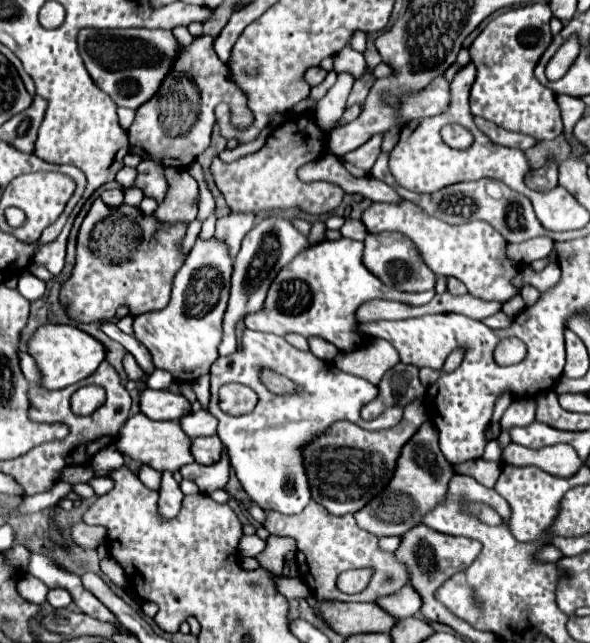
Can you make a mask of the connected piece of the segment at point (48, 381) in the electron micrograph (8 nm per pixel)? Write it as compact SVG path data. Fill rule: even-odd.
M70 324L40 326L34 332L28 348L42 372L42 386L46 386L48 390L60 390L60 388L66 388L70 384L76 384L76 382L88 378L106 358L106 348L100 340L96 340L94 336L90 336Z

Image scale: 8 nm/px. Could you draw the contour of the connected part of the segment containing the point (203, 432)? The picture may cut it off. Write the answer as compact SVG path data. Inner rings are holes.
M198 410L198 412L190 412L188 416L184 416L180 420L182 430L190 436L190 438L198 438L198 436L214 436L216 434L216 426L218 420L208 412L208 410Z

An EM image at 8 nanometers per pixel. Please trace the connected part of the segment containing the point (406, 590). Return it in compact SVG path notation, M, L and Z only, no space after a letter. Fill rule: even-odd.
M408 584L404 586L402 590L386 596L386 598L380 598L378 604L384 608L384 610L390 610L392 616L396 618L408 618L408 616L414 616L420 606L422 606L422 598L420 594Z

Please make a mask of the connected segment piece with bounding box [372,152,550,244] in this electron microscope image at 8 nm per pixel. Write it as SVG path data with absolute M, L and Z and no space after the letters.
M382 152L372 168L372 176L390 184L390 186L396 186L398 194L404 198L404 200L410 200L414 204L418 204L420 208L424 208L430 216L434 218L440 218L448 224L466 224L468 220L484 220L488 224L492 224L508 242L524 242L524 240L530 240L530 238L536 238L536 236L548 236L550 238L550 230L542 230L542 226L538 224L538 218L532 210L532 204L530 200L524 196L524 194L518 194L514 190L510 190L508 186L504 186L504 182L498 182L498 180L492 180L492 178L482 178L482 180L474 180L474 182L460 182L460 184L452 184L452 186L446 186L438 192L432 192L432 194L418 194L418 192L410 192L402 186L398 186L394 182L394 176L390 174L390 168L388 168L388 152Z

